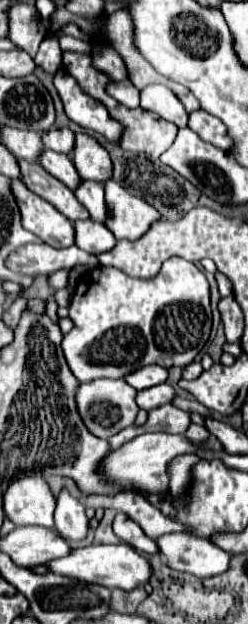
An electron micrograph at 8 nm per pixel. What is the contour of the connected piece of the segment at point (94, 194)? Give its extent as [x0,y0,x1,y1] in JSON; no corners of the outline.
[75,181,107,223]

